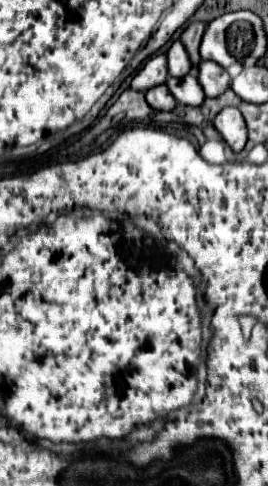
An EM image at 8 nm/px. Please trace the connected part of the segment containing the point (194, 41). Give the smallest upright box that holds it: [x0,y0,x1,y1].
[180,23,204,75]

